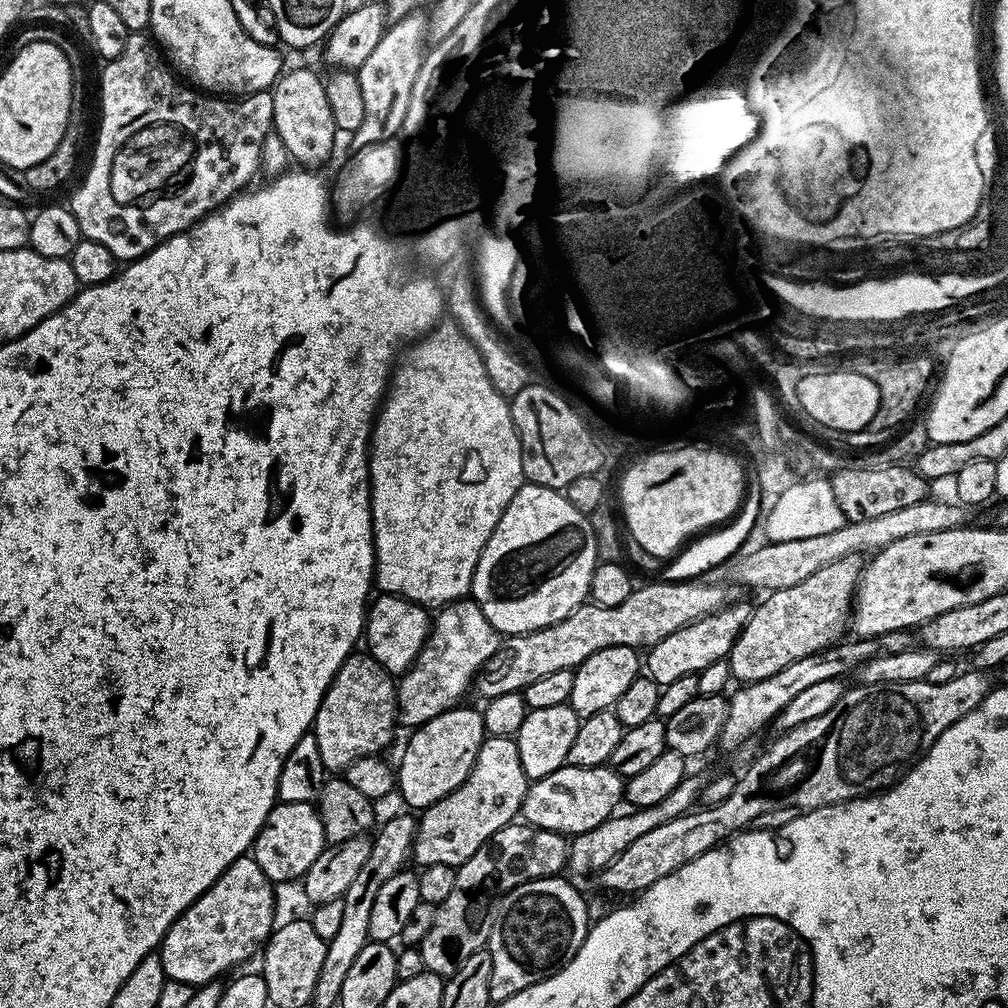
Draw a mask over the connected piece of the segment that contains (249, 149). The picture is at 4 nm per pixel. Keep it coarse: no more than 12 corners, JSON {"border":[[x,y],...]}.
{"border":[[144,32],[100,72],[81,237],[144,256],[245,191],[271,91],[201,94]]}

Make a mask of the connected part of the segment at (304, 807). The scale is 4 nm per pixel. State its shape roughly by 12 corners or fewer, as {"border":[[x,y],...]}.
{"border":[[277,802],[250,854],[273,882],[303,878],[325,850],[312,804]]}

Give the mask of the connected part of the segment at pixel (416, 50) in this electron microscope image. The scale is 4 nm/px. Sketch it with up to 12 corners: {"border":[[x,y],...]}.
{"border":[[425,17],[393,21],[356,70],[363,135],[393,137],[424,57]]}

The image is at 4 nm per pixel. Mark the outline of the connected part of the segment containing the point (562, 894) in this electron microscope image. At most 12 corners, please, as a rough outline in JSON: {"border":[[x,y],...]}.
{"border":[[527,880],[500,897],[486,945],[490,998],[510,998],[578,954],[579,890]]}

